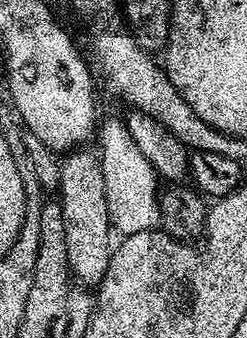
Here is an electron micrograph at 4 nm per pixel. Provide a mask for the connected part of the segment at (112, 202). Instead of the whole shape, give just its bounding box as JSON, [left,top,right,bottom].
[98,120,161,237]

